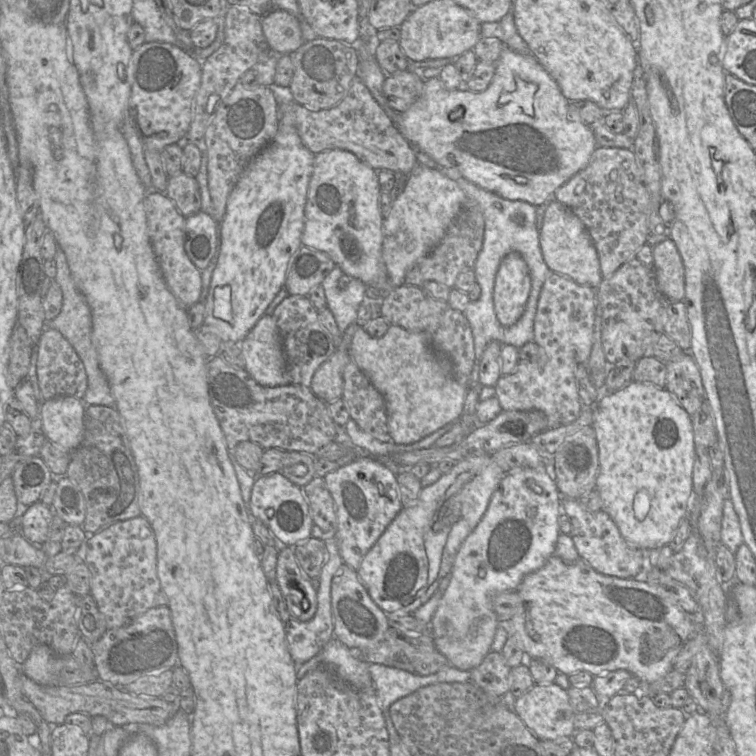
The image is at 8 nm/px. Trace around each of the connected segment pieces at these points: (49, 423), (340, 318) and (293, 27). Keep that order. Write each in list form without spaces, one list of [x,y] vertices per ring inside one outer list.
[[[58,396],[41,403],[40,419],[47,440],[72,452],[84,436],[86,405],[83,400],[73,396]]]
[[[336,266],[321,283],[324,287],[327,307],[342,333],[356,321],[358,309],[366,292],[366,285],[357,278],[351,278],[347,288],[340,289],[338,281],[343,274],[343,270]]]
[[[273,9],[265,14],[262,29],[270,49],[277,55],[290,54],[305,42],[299,20],[285,10]]]

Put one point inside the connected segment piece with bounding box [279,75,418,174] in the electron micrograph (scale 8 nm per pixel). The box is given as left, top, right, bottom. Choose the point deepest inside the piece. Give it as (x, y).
(358, 123)

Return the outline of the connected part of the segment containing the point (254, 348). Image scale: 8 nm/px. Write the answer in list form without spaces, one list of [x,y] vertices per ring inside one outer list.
[[[264,314],[241,341],[245,370],[260,385],[292,383],[281,336],[272,315]]]

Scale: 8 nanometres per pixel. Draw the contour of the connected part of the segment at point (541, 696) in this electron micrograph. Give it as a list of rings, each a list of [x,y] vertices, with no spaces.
[[[555,682],[551,684],[536,683],[524,695],[516,699],[514,712],[539,740],[573,737],[576,732],[574,727],[576,713],[571,705],[568,692]]]

